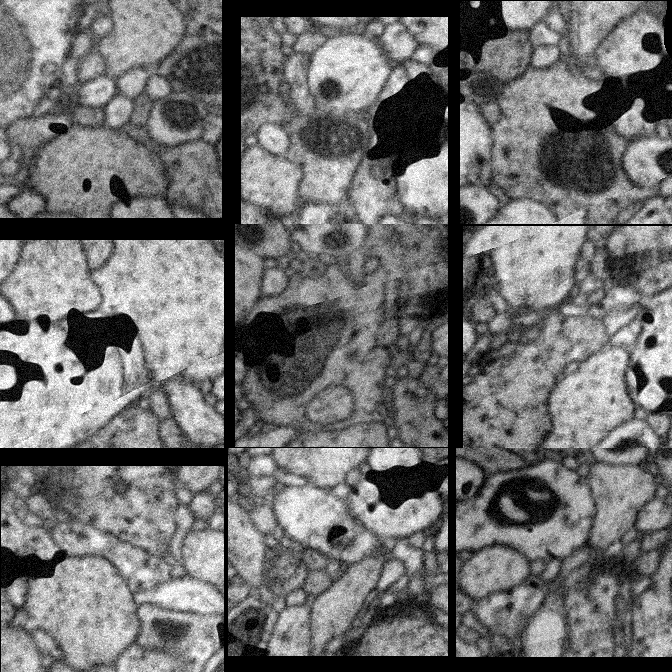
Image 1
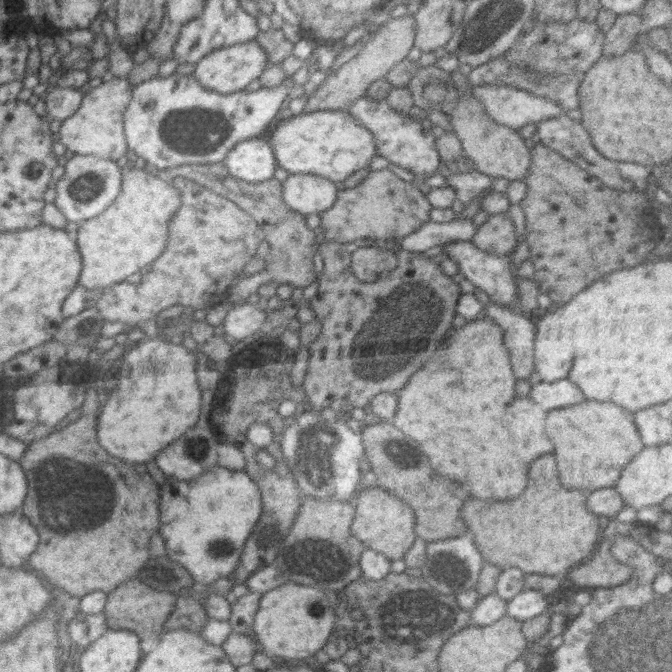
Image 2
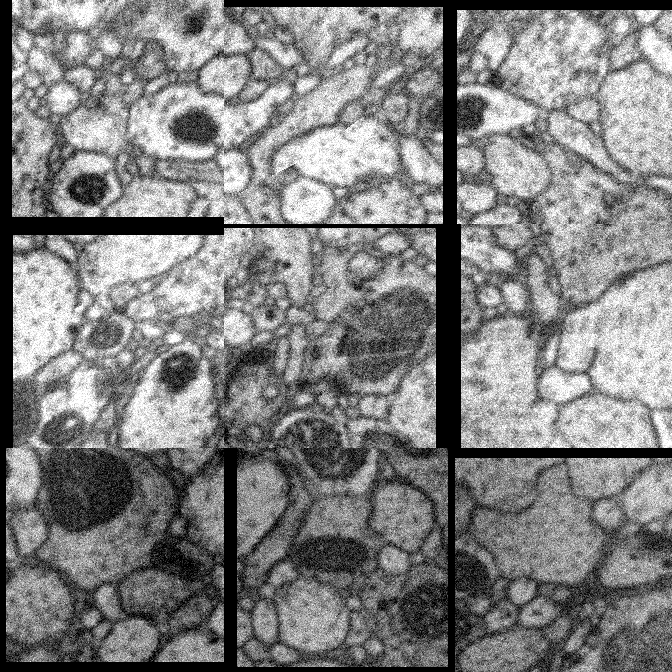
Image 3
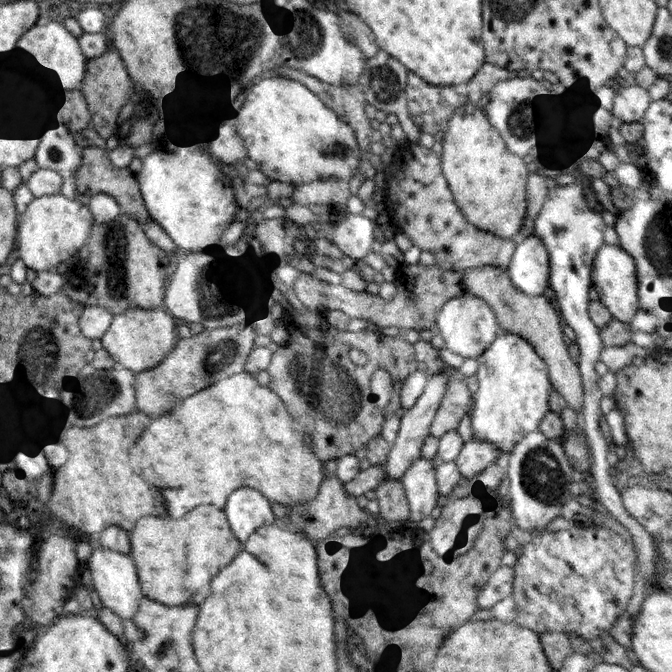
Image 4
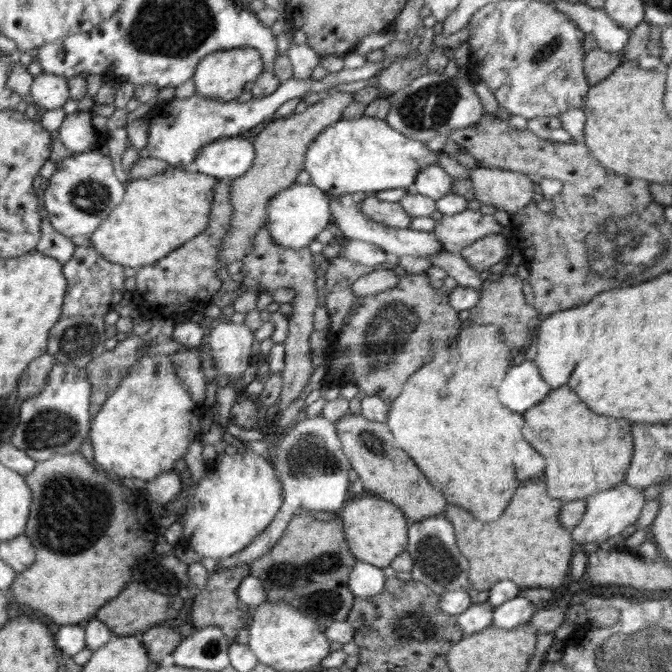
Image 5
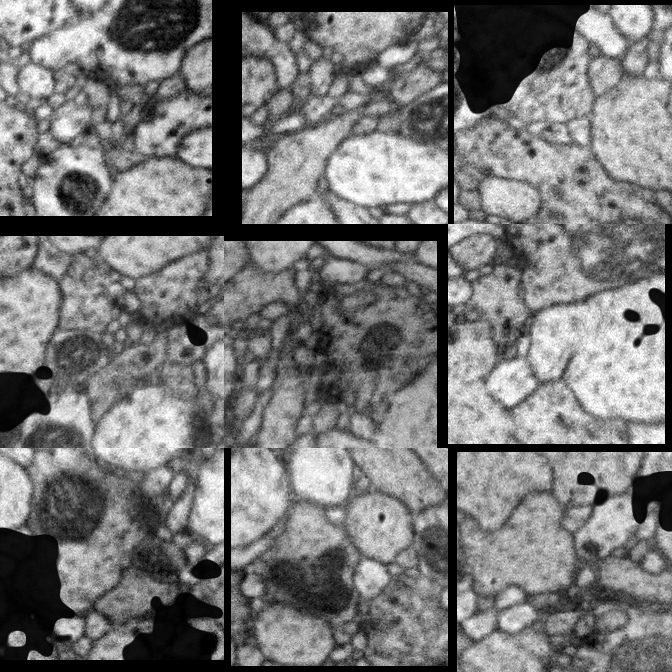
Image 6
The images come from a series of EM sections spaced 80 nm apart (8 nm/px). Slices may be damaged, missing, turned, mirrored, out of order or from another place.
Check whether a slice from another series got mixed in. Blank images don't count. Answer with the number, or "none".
none

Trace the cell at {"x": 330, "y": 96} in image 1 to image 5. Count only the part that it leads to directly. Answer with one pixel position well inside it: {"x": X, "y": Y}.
{"x": 289, "y": 642}

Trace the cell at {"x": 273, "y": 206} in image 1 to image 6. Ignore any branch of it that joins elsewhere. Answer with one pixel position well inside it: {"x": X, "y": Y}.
{"x": 380, "y": 527}

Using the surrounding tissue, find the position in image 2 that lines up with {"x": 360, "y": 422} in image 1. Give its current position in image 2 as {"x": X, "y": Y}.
{"x": 347, "y": 243}

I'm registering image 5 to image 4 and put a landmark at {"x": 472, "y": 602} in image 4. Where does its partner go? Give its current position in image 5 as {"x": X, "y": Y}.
{"x": 571, "y": 151}

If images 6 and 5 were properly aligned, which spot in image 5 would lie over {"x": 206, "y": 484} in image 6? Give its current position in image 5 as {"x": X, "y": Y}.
{"x": 207, "y": 497}

